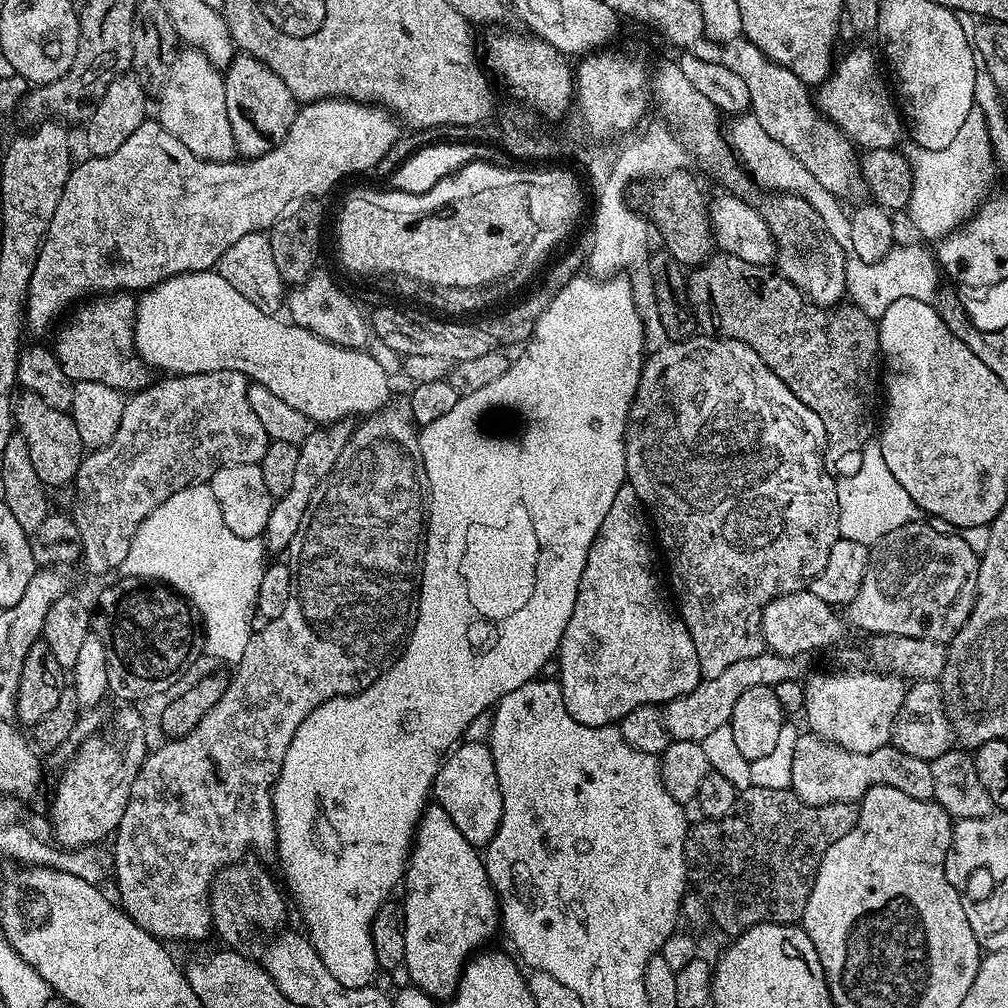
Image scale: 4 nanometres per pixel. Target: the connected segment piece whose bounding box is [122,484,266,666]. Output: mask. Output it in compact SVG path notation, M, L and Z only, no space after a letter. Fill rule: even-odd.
M195 484L166 498L166 502L158 505L141 522L124 559L122 572L124 576L139 576L141 580L163 582L179 592L202 621L207 655L212 655L228 666L235 666L242 654L246 654L246 646L254 631L252 616L257 615L258 586L266 567L264 556L266 545L263 539L242 538L234 534L234 530L222 522L222 510L218 510L218 498L214 498L214 490L208 484Z

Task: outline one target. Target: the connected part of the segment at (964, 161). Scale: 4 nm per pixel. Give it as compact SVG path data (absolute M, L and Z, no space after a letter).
M977 106L972 107L970 114L966 114L966 122L962 122L962 130L958 130L950 146L942 150L912 146L912 149L907 149L906 155L914 174L914 190L910 190L906 215L916 223L922 235L933 238L945 237L975 215L989 195L988 187L998 167L991 136L985 127L984 112Z

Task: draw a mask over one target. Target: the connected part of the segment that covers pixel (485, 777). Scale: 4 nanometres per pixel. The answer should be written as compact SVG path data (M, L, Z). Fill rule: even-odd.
M470 741L451 749L441 763L436 781L432 783L432 796L435 803L450 814L454 826L458 826L458 834L462 834L466 842L473 844L477 850L487 846L502 818L500 787L496 781L494 758L487 743Z

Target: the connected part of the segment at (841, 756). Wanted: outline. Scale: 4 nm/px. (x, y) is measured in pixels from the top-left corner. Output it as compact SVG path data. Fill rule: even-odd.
M801 734L798 738L790 774L792 791L802 798L802 802L815 808L834 802L856 804L874 786L894 786L902 790L902 794L919 800L930 800L934 794L934 774L929 761L914 758L914 754L902 754L902 750L894 746L879 748L870 754L854 754L815 734Z

